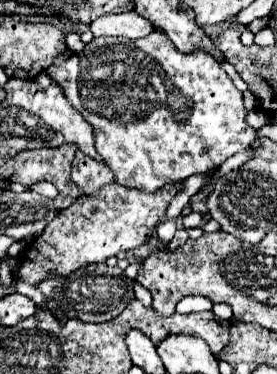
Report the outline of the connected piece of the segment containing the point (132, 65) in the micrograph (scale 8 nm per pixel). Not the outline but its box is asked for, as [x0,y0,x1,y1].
[46,31,258,193]

